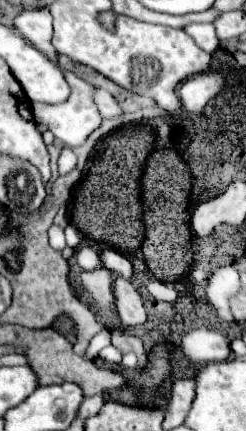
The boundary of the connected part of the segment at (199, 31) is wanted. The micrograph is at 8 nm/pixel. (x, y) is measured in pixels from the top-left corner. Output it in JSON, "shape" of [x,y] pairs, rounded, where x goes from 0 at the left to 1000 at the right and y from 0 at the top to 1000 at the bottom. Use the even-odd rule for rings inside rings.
{"shape":[[[764,56],[764,84],[780,84],[797,102],[854,125],[886,111],[886,88],[862,56]]]}

